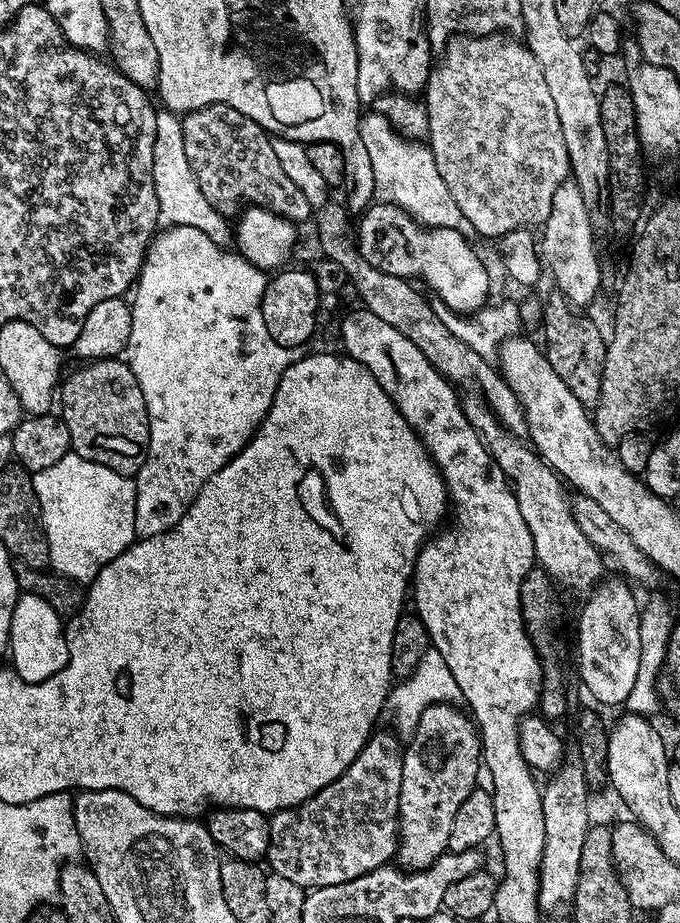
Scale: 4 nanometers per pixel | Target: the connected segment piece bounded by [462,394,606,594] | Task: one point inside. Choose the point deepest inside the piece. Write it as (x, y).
(569, 557)

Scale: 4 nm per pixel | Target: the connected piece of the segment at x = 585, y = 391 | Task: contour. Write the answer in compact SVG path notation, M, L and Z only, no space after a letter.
M552 294L544 308L544 340L546 355L554 374L570 386L574 398L585 406L594 406L600 400L602 390L602 370L606 366L605 333L600 333L588 320L583 320L581 313L573 308L568 300L559 294Z

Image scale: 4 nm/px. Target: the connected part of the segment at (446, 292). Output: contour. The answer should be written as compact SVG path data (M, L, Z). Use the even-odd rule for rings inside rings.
M409 212L400 215L400 276L415 278L425 284L425 289L432 288L431 295L441 304L445 304L451 312L471 314L489 303L488 268L480 261L480 256L468 245L460 228L426 228L419 224Z

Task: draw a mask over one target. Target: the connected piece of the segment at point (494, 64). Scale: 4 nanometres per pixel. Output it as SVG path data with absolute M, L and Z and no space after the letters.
M503 35L494 36L466 36L452 37L442 49L444 65L437 67L428 77L428 86L425 89L422 104L428 117L428 135L426 143L434 154L434 162L438 166L438 174L442 174L442 182L446 182L446 190L458 202L458 210L462 210L464 224L472 227L480 236L496 236L503 238L515 228L539 229L550 218L550 206L554 206L554 194L558 186L569 179L570 169L566 154L566 138L562 138L562 126L558 122L558 109L554 107L554 98L550 89L546 87L546 78L542 75L542 66L538 66L538 58L528 48L527 43L515 44L515 39L505 38Z

